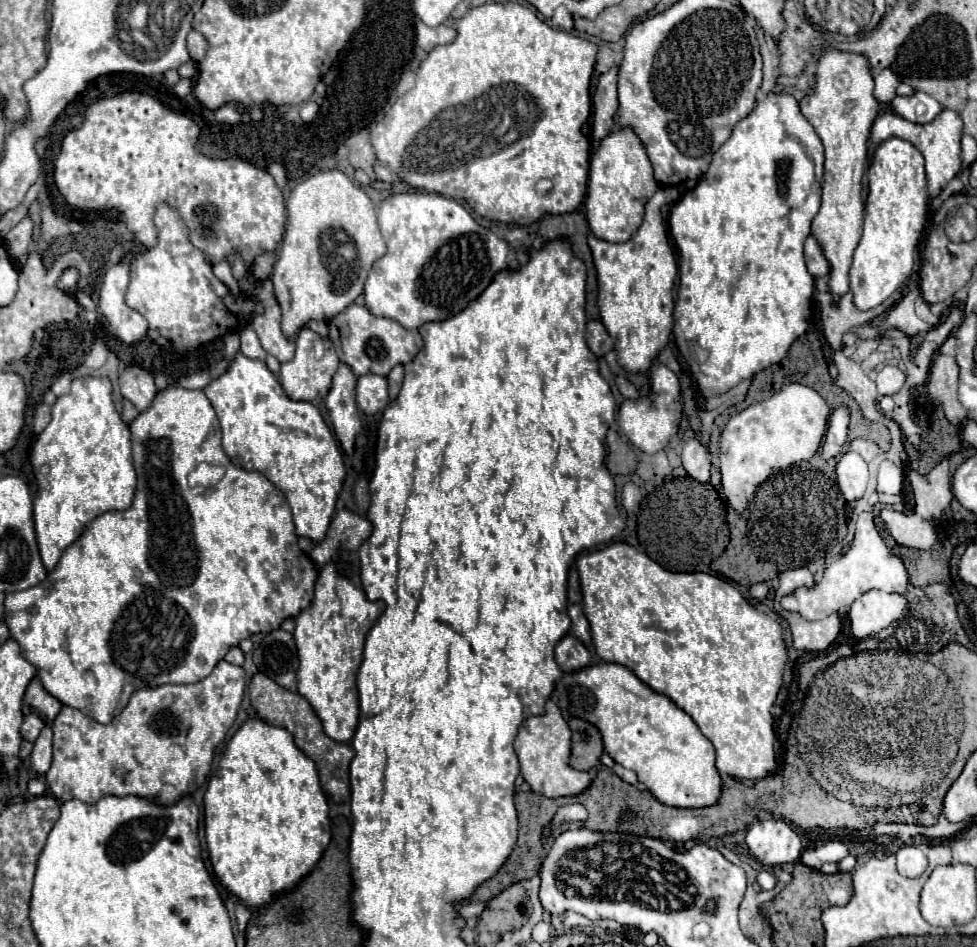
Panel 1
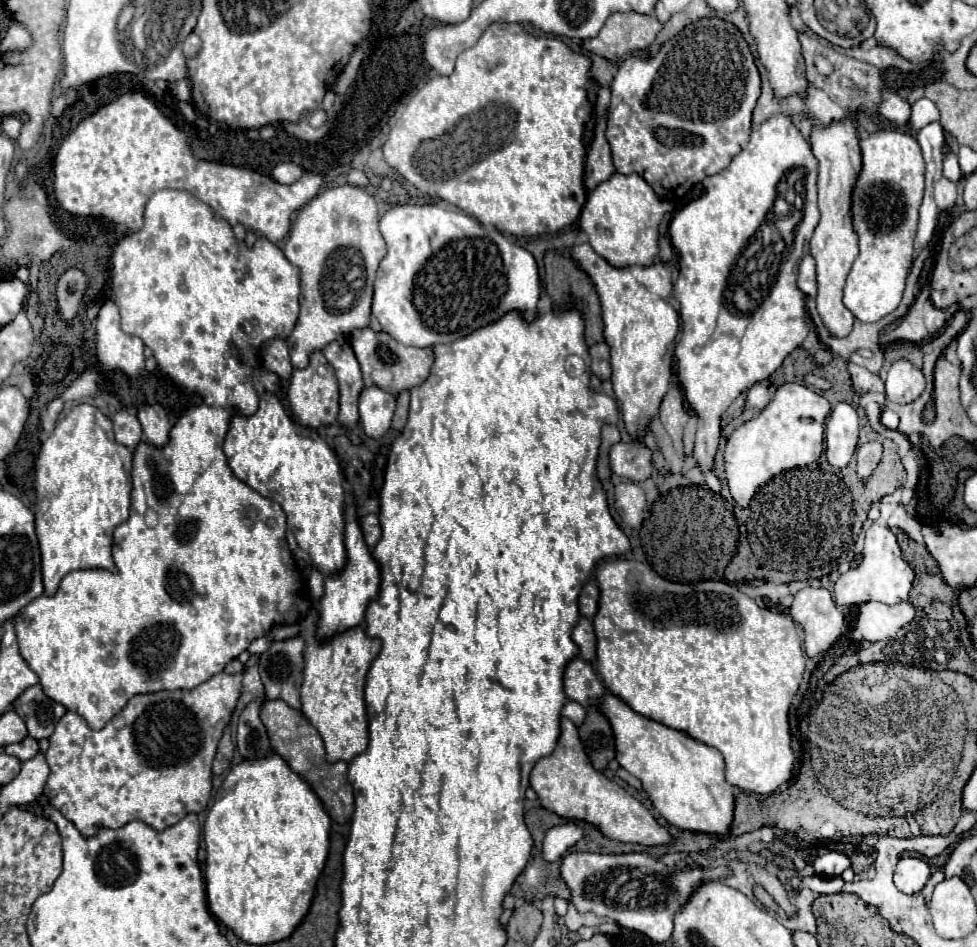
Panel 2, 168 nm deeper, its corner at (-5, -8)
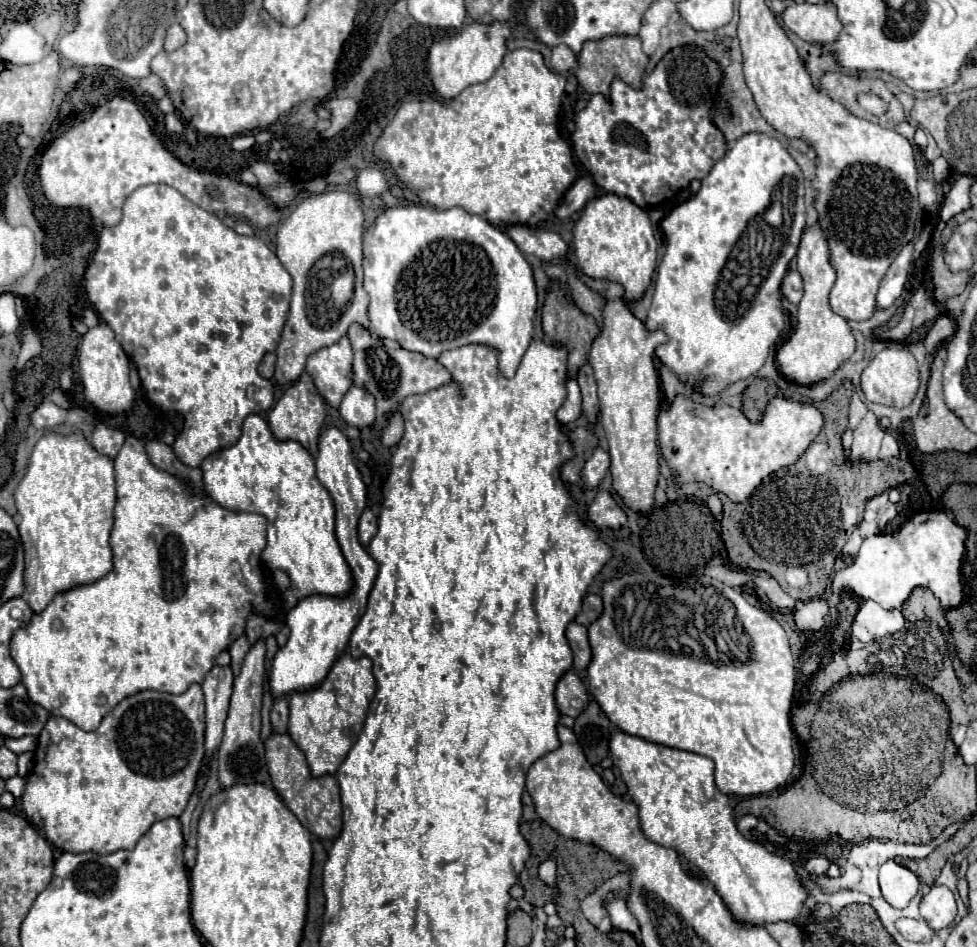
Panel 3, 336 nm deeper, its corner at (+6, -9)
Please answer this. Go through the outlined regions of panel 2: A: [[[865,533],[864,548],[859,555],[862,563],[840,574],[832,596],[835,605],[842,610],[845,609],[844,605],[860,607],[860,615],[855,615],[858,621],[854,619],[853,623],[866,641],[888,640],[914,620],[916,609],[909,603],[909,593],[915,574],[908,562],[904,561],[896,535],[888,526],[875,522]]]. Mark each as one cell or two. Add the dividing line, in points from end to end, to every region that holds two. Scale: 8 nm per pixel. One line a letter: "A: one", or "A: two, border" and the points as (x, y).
A: two, border (908, 602), (887, 604), (870, 600), (858, 606)

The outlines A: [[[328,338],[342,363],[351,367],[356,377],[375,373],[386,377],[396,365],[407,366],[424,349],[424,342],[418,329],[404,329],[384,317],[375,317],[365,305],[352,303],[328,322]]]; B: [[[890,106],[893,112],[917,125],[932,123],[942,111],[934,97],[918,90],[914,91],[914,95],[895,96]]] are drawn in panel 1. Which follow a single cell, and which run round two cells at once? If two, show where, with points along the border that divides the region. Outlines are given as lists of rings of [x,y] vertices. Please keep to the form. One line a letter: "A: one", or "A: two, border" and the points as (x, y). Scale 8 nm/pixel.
A: one
B: one

